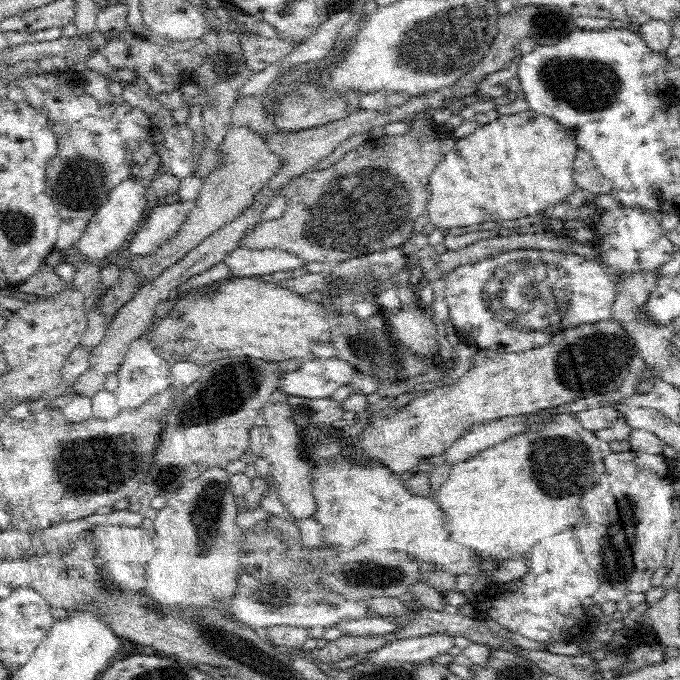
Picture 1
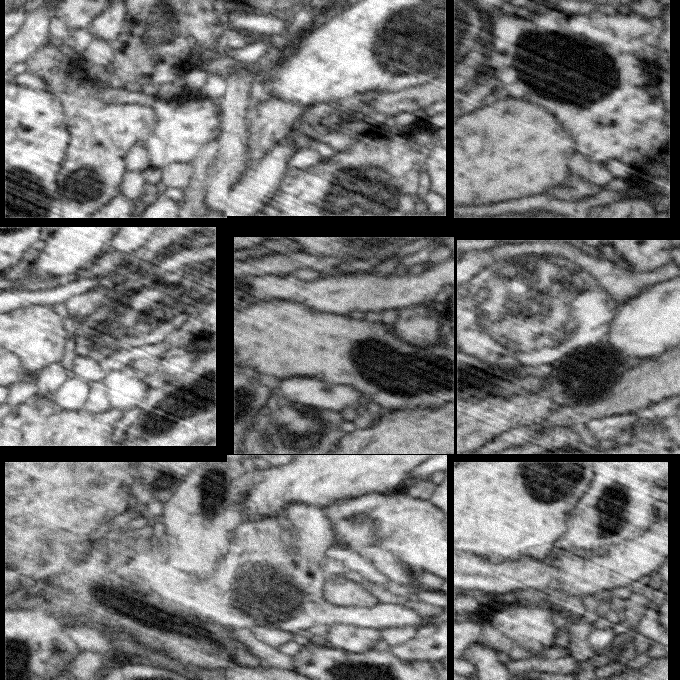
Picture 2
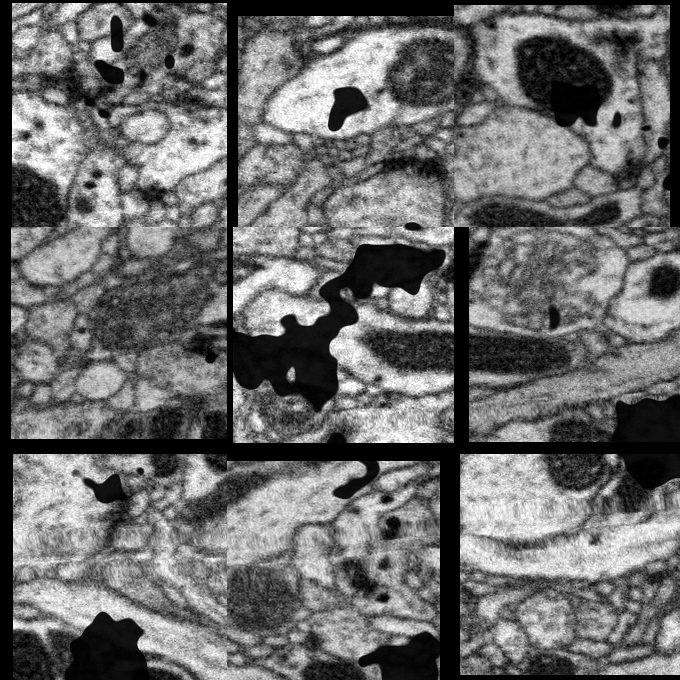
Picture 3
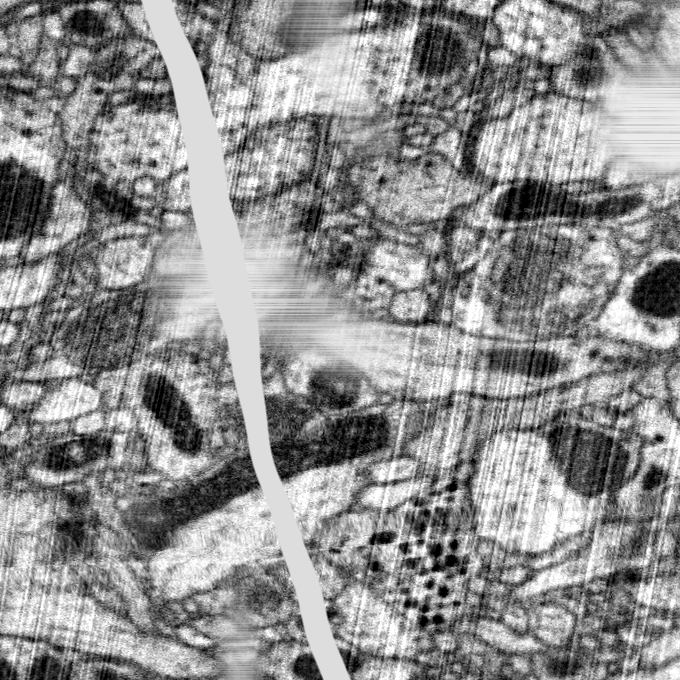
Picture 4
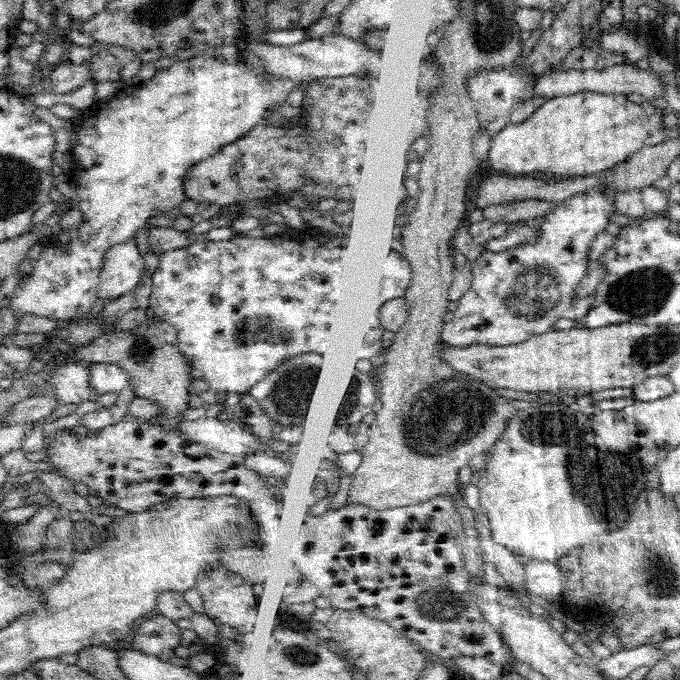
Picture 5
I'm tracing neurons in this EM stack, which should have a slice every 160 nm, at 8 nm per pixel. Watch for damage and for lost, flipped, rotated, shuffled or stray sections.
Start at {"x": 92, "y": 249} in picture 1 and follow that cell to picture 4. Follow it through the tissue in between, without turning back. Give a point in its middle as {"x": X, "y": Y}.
{"x": 14, "y": 288}

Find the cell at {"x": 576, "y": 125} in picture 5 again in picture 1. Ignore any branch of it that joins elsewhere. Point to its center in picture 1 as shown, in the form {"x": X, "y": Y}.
{"x": 507, "y": 170}

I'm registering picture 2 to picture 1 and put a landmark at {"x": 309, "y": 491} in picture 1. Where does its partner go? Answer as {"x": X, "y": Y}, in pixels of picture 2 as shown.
{"x": 302, "y": 492}

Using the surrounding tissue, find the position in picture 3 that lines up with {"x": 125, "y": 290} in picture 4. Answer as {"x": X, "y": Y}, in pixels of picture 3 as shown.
{"x": 152, "y": 270}

